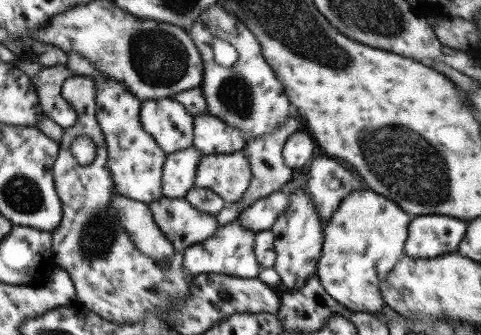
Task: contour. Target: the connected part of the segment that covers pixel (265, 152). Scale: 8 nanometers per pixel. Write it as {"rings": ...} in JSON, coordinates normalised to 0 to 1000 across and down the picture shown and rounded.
{"rings":[[[607,319],[603,349],[586,367],[586,373],[574,379],[568,391],[555,394],[553,400],[530,412],[530,418],[516,418],[505,448],[516,475],[520,475],[520,499],[524,507],[524,537],[520,537],[520,555],[507,573],[507,585],[499,591],[499,636],[507,624],[516,621],[524,606],[536,594],[553,591],[570,573],[578,573],[582,561],[597,549],[599,537],[607,531],[611,507],[590,493],[586,466],[586,445],[595,415],[611,400],[615,391],[630,379],[632,358],[624,346],[624,334],[613,334],[613,322]]]}

